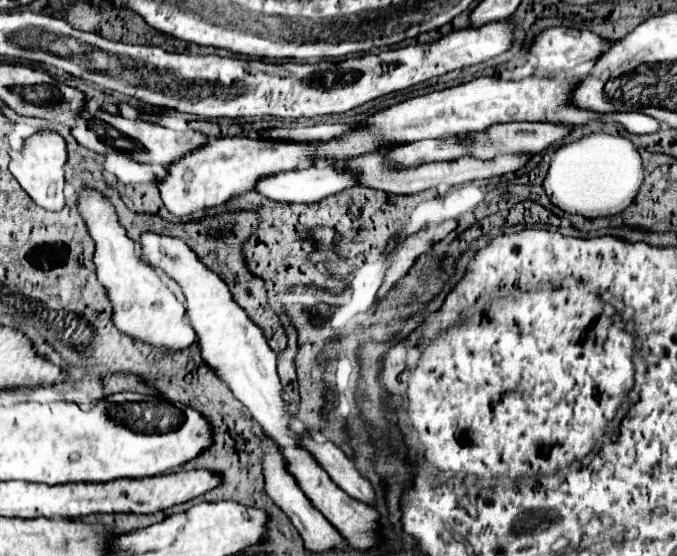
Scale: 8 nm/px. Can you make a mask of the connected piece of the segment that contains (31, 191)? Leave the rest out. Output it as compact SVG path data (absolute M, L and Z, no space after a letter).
M44 129L44 131L36 131L30 137L24 139L22 143L22 151L20 151L20 159L12 159L10 161L10 173L14 175L14 179L20 183L20 187L32 197L32 201L48 211L60 211L64 207L64 169L62 165L66 163L66 141L62 139L60 133Z

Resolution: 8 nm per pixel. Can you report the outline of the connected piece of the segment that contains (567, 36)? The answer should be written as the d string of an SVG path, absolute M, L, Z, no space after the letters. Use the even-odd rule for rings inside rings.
M572 27L548 29L542 35L538 35L534 45L532 45L532 53L538 57L538 63L534 67L534 75L550 75L550 73L553 73L553 75L550 75L552 78L572 78L588 75L592 72L596 63L592 59L598 59L604 53L606 45L608 45L608 41L602 39L600 35L592 33L592 31L580 31L580 29L572 29Z

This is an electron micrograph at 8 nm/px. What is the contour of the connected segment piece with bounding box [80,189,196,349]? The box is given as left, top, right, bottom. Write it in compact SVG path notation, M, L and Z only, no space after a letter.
M84 189L80 193L80 213L86 219L90 235L96 241L94 263L98 269L98 281L106 287L114 305L114 325L120 331L138 337L150 345L162 345L168 349L190 347L196 337L194 329L186 325L184 303L176 299L176 295L160 279L160 273L150 263L142 261L140 249L126 237L126 231L124 227L120 227L110 201L94 189Z

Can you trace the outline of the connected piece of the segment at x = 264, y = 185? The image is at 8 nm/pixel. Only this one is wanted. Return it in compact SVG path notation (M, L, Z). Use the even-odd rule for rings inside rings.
M320 165L320 167L300 167L300 169L292 169L292 171L264 175L262 179L258 179L256 191L268 199L282 201L282 203L316 203L328 195L334 195L346 187L352 187L352 185L354 185L354 177L350 173L338 171L328 165Z

